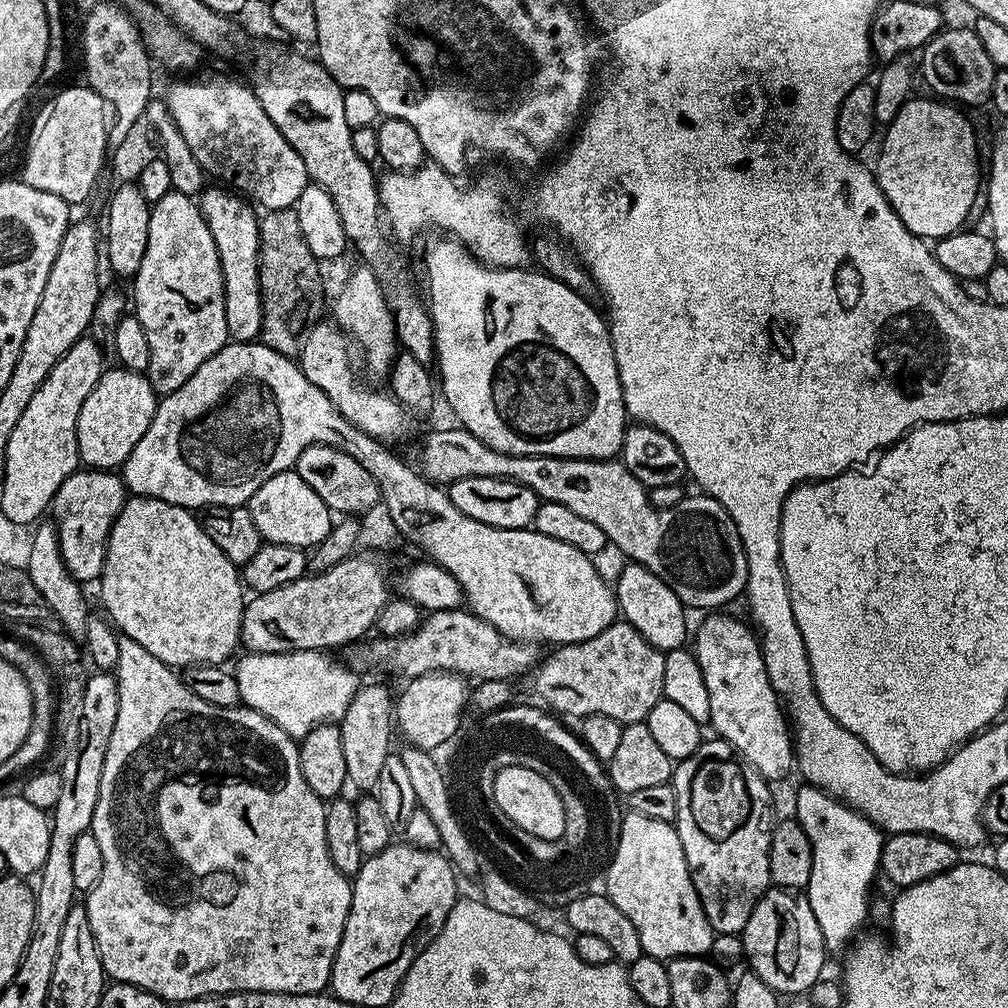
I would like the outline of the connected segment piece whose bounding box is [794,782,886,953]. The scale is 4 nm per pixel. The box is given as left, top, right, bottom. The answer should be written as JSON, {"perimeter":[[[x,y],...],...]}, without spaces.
{"perimeter":[[[804,782],[801,785],[796,792],[794,818],[802,830],[806,830],[812,847],[812,869],[806,895],[824,935],[825,949],[829,953],[843,953],[857,939],[859,928],[868,916],[868,895],[876,876],[878,880],[886,836],[849,804],[843,804],[813,784]]]}

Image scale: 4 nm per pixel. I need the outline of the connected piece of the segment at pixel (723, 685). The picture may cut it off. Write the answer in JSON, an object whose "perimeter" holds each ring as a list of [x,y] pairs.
{"perimeter":[[[708,614],[700,625],[695,625],[694,628],[694,651],[696,653],[696,661],[698,666],[702,666],[702,678],[706,678],[706,690],[710,694],[710,724],[711,727],[716,727],[715,735],[719,739],[724,740],[730,746],[734,746],[737,752],[744,757],[746,762],[750,762],[750,766],[754,766],[754,770],[758,770],[758,774],[763,780],[775,782],[780,780],[788,771],[793,771],[794,768],[794,736],[790,731],[789,721],[786,719],[786,713],[780,703],[780,697],[777,696],[776,691],[770,686],[770,678],[766,674],[766,666],[764,665],[764,655],[760,653],[761,643],[758,639],[757,633],[753,631],[747,623],[743,624],[740,620],[735,620],[732,616],[720,616],[724,614]]]}

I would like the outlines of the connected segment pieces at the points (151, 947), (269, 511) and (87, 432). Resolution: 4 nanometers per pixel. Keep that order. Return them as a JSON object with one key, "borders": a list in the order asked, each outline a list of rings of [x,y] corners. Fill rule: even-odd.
{"borders":[[[[121,635],[118,650],[120,664],[114,669],[118,716],[106,748],[100,797],[98,806],[94,806],[90,829],[102,849],[104,869],[98,886],[86,893],[90,930],[94,930],[105,977],[153,992],[166,1002],[173,1000],[176,1006],[183,1006],[188,1000],[228,996],[231,992],[287,992],[289,996],[323,993],[332,979],[334,958],[350,914],[352,886],[349,877],[343,876],[338,866],[330,862],[330,850],[326,850],[326,804],[306,786],[306,778],[302,778],[297,741],[270,722],[270,718],[258,714],[258,710],[243,706],[223,708],[206,702],[169,665],[154,658],[150,650],[142,650],[129,636]]],[[[294,470],[274,474],[274,478],[266,478],[258,490],[248,499],[246,507],[250,510],[250,518],[254,518],[254,526],[258,526],[261,541],[282,546],[294,546],[311,550],[317,548],[330,534],[334,523],[332,509],[310,490],[310,485],[302,482],[302,478]]],[[[109,367],[98,378],[94,390],[90,390],[86,402],[82,402],[82,410],[78,410],[78,450],[80,459],[92,470],[116,470],[123,465],[124,459],[142,442],[142,434],[150,430],[150,422],[156,413],[158,394],[152,389],[147,375],[143,372],[131,372],[128,368]]]]}

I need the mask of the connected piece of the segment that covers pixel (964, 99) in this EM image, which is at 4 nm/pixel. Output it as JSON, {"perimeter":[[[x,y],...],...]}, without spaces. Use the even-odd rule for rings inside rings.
{"perimeter":[[[945,27],[924,45],[922,55],[924,61],[920,68],[924,71],[924,80],[936,91],[933,93],[937,97],[960,106],[985,103],[988,100],[990,82],[994,82],[997,69],[990,62],[986,50],[982,50],[982,42],[978,42],[973,29]]]}

